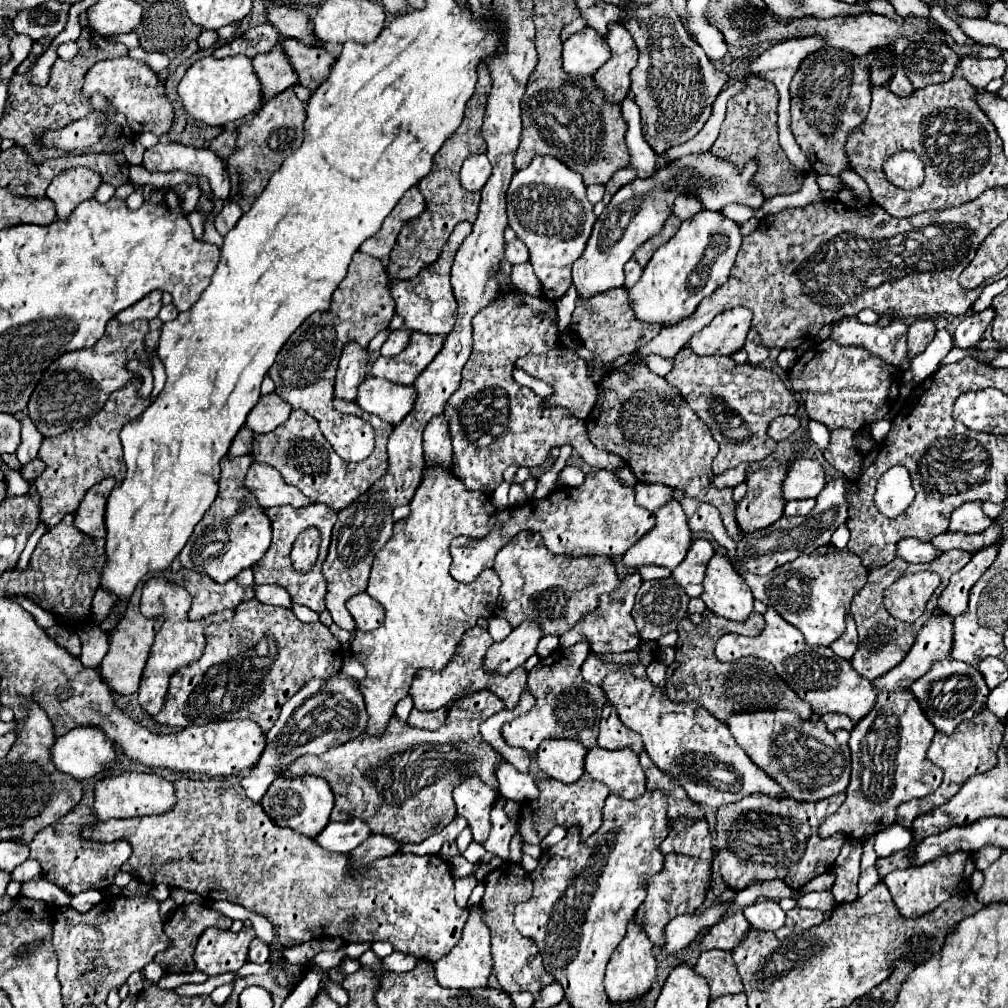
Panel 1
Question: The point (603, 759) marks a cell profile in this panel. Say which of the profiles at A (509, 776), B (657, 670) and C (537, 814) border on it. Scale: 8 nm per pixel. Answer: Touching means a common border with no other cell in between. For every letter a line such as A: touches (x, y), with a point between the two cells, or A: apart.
A: apart
B: apart
C: touches (598, 781)

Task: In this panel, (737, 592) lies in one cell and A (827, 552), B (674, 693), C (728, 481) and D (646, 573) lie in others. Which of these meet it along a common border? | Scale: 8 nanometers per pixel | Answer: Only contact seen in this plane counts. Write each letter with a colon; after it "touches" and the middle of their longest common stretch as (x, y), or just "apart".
A: touches (746, 583)
B: touches (729, 619)
C: apart
D: apart

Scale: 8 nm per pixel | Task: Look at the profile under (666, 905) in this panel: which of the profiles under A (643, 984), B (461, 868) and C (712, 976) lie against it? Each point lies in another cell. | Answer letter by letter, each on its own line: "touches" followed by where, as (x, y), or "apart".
A: touches (645, 932)
B: apart
C: apart

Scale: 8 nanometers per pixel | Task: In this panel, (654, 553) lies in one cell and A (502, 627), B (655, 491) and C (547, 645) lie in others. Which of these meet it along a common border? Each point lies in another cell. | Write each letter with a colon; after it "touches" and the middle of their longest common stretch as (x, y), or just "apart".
A: apart
B: touches (662, 504)
C: apart

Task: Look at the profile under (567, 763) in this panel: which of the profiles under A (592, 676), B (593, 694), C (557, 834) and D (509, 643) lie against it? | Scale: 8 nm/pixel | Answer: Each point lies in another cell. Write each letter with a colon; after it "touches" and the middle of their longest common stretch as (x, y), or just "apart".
A: apart
B: touches (561, 738)
C: apart
D: apart

